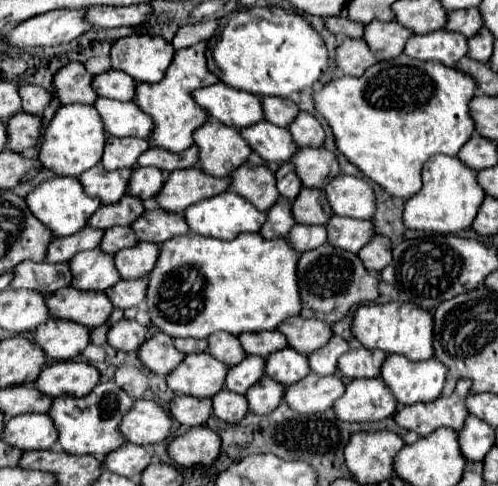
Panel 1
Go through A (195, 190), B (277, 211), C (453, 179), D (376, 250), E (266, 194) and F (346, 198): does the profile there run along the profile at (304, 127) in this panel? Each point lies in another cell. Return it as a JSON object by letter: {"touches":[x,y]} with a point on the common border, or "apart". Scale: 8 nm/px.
{"A":"apart","B":"apart","C":"apart","D":"apart","E":"apart","F":"apart"}

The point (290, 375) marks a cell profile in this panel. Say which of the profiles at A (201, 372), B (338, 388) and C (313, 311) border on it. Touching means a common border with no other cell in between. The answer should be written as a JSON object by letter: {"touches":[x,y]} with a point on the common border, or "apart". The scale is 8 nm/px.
{"A":"apart","B":{"touches":[298,380]},"C":"apart"}

